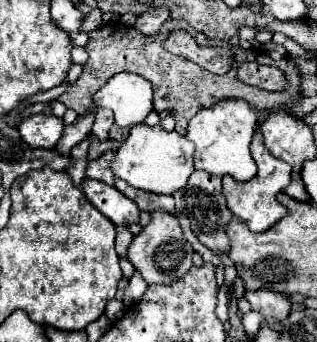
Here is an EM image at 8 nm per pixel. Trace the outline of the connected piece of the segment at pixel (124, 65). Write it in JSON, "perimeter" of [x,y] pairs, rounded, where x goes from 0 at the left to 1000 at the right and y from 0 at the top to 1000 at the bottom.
{"perimeter":[[[334,67],[315,85],[284,96],[284,120],[271,132],[271,149],[284,161],[278,184],[265,190],[259,219],[246,225],[240,249],[227,249],[202,278],[189,278],[189,295],[208,313],[227,313],[246,336],[265,336],[278,319],[290,319],[290,272],[303,272],[303,260],[315,260],[322,249],[334,249],[334,237],[379,208],[404,208],[404,213],[435,213],[442,225],[467,231],[486,249],[486,319],[492,325],[517,325],[536,319],[543,336],[555,342],[555,383],[568,395],[587,389],[587,360],[599,354],[599,342],[612,342],[631,319],[656,319],[688,295],[707,289],[770,289],[789,301],[789,313],[801,325],[839,330],[839,325],[877,325],[877,319],[909,319],[915,307],[940,307],[946,301],[946,208],[927,190],[921,173],[890,167],[883,178],[852,173],[833,149],[808,155],[808,178],[826,178],[833,190],[871,190],[883,196],[915,237],[915,260],[896,272],[845,272],[833,260],[808,260],[789,249],[770,249],[763,237],[751,237],[744,225],[744,202],[732,196],[713,219],[675,219],[650,202],[631,202],[618,184],[587,178],[574,167],[536,161],[517,143],[517,120],[530,114],[530,91],[505,91],[498,102],[448,102],[442,91],[429,91],[423,79],[391,79],[379,67]]]}

